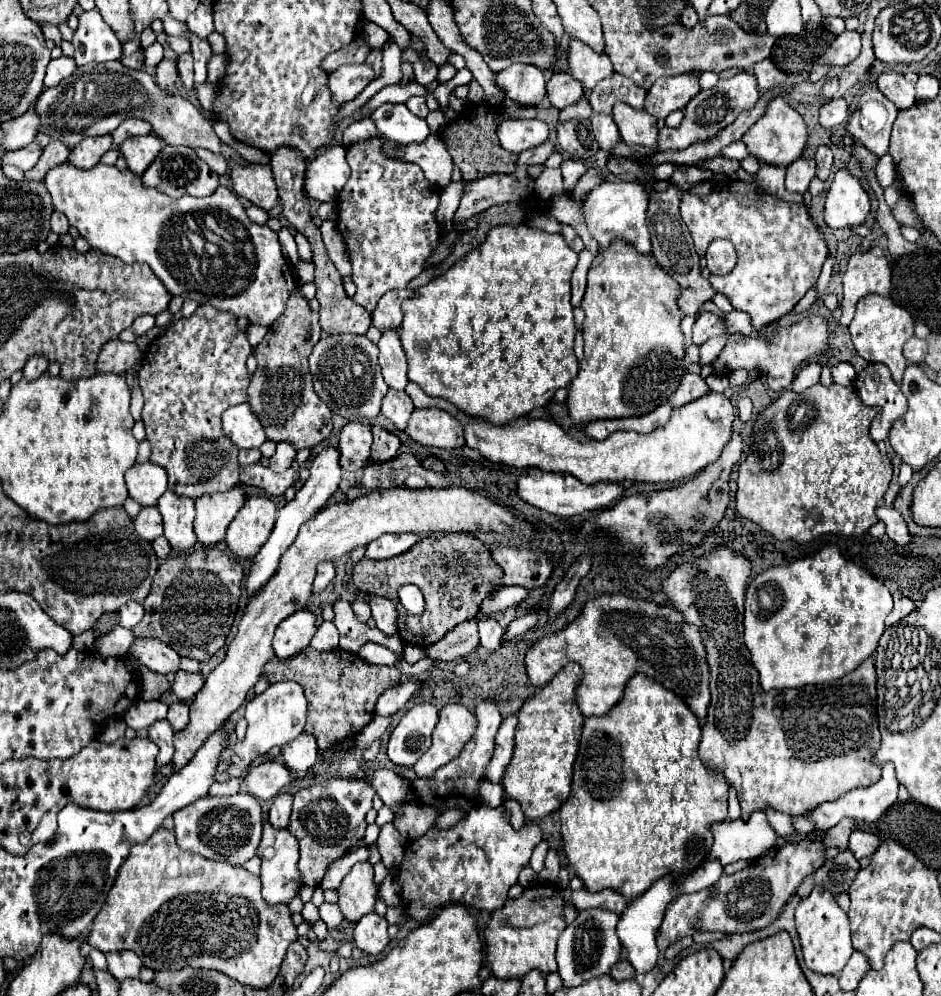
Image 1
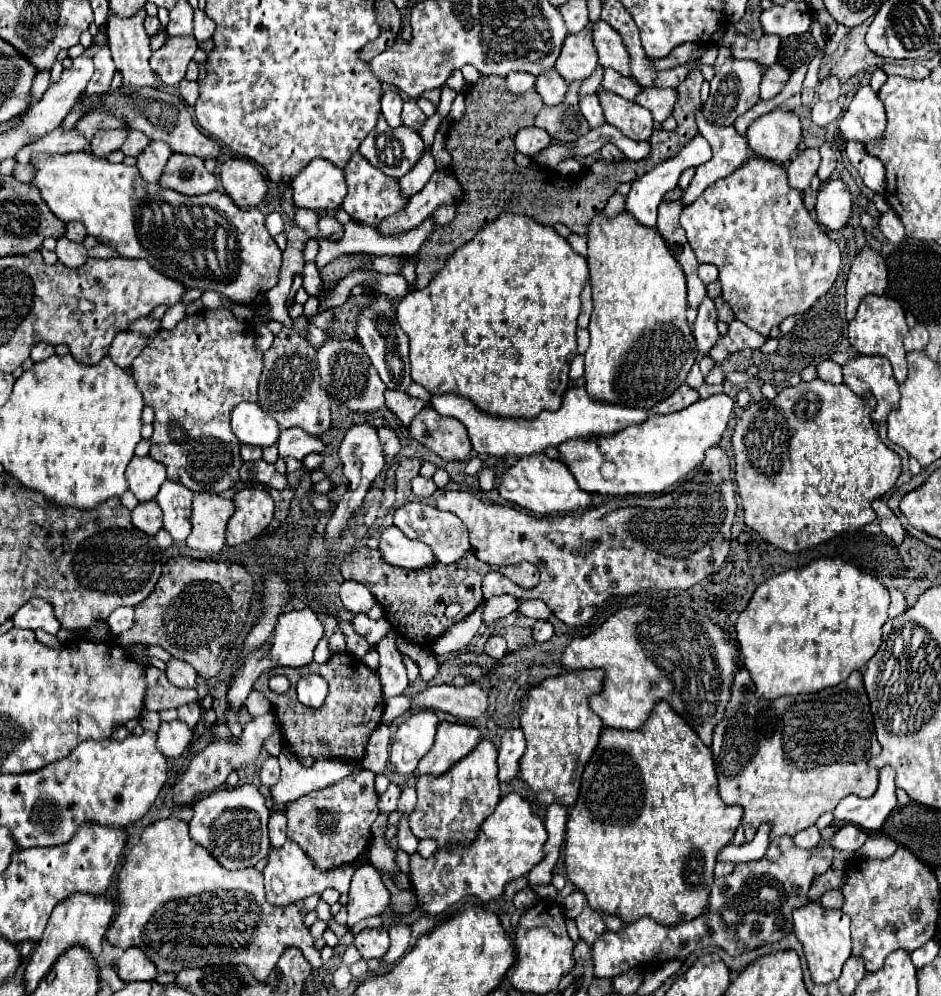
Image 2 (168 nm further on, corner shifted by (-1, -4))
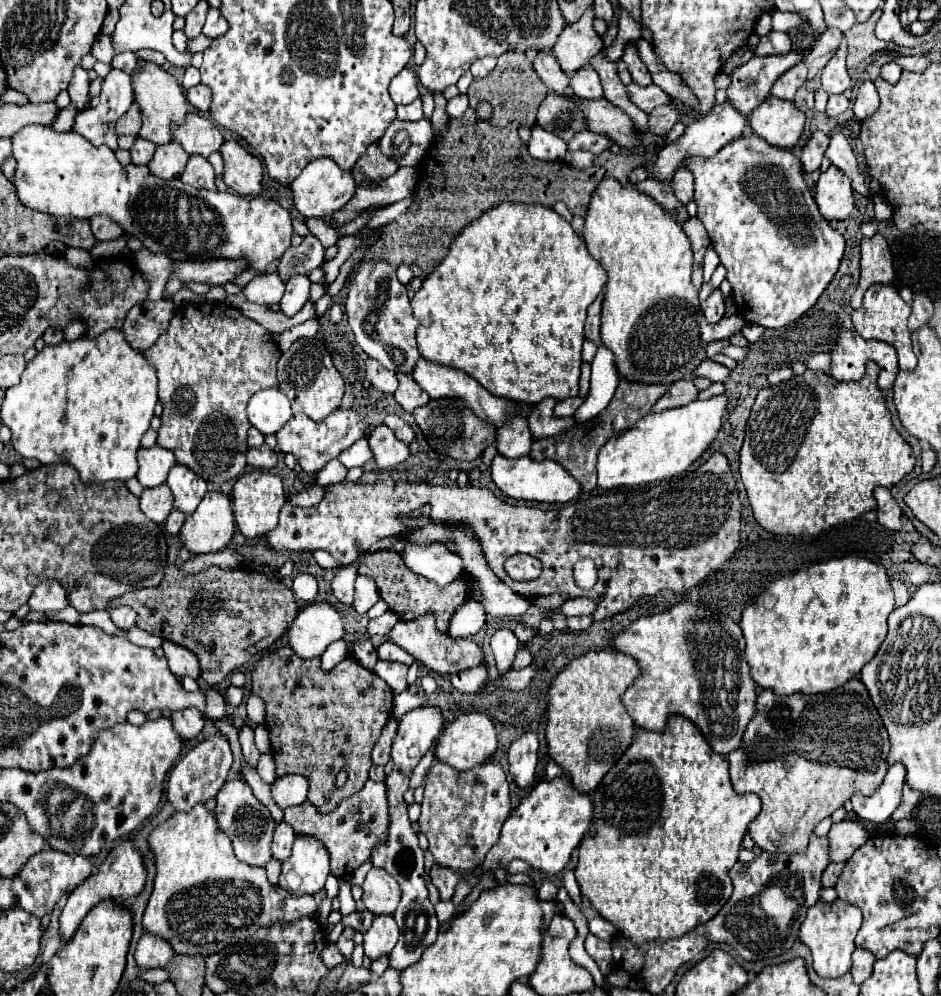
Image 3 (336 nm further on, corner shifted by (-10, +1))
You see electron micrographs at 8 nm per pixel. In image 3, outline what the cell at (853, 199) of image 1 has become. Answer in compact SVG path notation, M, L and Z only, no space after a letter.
M831 165L825 173L821 173L815 185L815 201L827 221L849 217L855 209L851 179L847 179L847 175L839 167Z

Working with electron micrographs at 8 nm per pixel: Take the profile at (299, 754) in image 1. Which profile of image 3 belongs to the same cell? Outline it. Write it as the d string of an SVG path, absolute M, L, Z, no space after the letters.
M283 775L271 785L271 795L281 809L299 805L307 799L309 781L303 775Z

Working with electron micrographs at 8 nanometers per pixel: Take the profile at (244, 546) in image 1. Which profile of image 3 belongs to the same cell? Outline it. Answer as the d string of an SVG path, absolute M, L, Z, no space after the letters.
M251 471L251 473L243 473L235 485L233 485L233 511L235 511L235 523L239 527L239 531L247 537L247 539L255 539L255 537L263 537L269 531L273 531L277 527L279 521L279 509L285 505L287 497L283 491L283 483L279 475L273 475L269 471Z

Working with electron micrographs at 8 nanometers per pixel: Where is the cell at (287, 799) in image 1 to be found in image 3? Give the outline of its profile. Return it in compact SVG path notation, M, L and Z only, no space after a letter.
M281 821L275 829L275 837L273 837L273 857L283 861L287 859L287 855L291 855L291 845L293 845L293 839L295 839L295 833L291 831L291 825L287 825L285 821Z

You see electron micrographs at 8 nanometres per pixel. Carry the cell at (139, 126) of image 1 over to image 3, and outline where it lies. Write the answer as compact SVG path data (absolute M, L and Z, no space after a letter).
M137 137L133 147L131 147L131 161L135 165L147 165L149 159L153 157L153 153L155 153L155 143Z

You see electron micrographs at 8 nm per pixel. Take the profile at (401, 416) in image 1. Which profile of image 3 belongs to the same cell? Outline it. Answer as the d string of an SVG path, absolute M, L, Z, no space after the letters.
M397 375L397 379L399 379L399 387L395 391L395 401L407 413L413 413L417 407L423 407L429 403L429 395L409 375Z

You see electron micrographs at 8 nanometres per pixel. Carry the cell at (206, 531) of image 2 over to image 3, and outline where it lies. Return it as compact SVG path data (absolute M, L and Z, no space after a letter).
M207 491L191 519L185 519L179 537L191 553L203 555L223 551L231 543L233 533L235 515L231 497L219 491Z

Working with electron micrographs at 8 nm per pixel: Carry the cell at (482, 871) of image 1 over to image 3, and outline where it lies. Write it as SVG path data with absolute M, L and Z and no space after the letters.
M559 777L553 781L537 783L531 789L531 793L525 799L521 799L519 807L507 817L497 845L491 847L485 861L477 869L467 871L467 873L455 873L449 867L441 867L441 865L431 867L429 875L431 875L433 885L439 889L441 901L451 901L459 881L465 881L473 875L481 877L483 873L489 873L495 869L505 869L515 859L523 859L529 865L533 863L533 867L541 867L541 871L545 871L549 875L563 871L563 867L567 865L567 861L571 857L571 851L579 845L579 841L583 839L585 833L593 831L593 821L591 821L593 813L591 811L593 811L591 797L575 791L573 785L569 783L569 779Z

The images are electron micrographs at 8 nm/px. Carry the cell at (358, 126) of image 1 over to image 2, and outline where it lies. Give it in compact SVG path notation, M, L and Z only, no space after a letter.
M380 116L378 126L362 140L360 154L386 176L400 178L422 158L422 138L412 128L390 128Z

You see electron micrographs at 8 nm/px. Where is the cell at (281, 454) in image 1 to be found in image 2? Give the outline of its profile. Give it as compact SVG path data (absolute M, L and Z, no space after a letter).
M288 428L286 432L280 432L278 438L278 450L280 456L294 456L296 460L302 460L304 456L312 454L312 452L326 452L326 444L322 438L318 436L310 436L306 432L302 432L302 428Z

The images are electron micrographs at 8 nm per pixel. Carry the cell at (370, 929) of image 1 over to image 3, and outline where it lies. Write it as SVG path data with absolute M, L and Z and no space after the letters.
M379 915L373 919L373 925L365 933L365 955L371 959L377 959L381 955L389 955L399 939L397 923L391 915Z

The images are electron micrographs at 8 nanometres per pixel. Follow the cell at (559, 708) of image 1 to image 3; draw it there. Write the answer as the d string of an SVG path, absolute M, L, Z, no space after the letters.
M607 649L573 659L549 685L545 727L547 755L563 767L579 793L591 793L633 739L635 723L619 699L637 675L639 667L633 657Z

